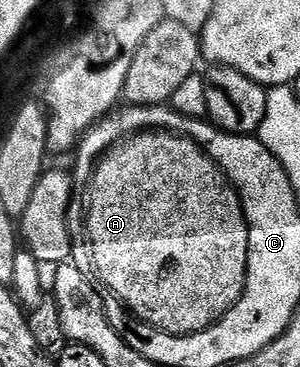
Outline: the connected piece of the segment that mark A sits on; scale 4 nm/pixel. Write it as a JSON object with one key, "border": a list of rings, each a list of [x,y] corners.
{"border":[[[145,131],[137,135],[132,135],[126,141],[120,142],[114,149],[108,151],[101,159],[95,168],[95,174],[92,176],[89,184],[89,194],[86,196],[86,227],[88,233],[88,241],[90,243],[91,261],[93,264],[94,274],[99,274],[98,282],[102,286],[108,284],[111,285],[115,291],[119,292],[119,295],[123,296],[123,299],[127,301],[127,307],[129,309],[135,308],[138,312],[138,316],[141,321],[145,321],[149,325],[153,325],[159,331],[164,331],[167,335],[192,335],[198,331],[204,331],[209,329],[216,323],[222,315],[224,315],[236,301],[241,297],[241,293],[245,289],[245,277],[247,276],[247,258],[249,257],[249,229],[247,228],[247,218],[243,212],[243,206],[239,200],[239,194],[236,193],[234,187],[231,186],[226,175],[224,175],[221,168],[215,164],[211,158],[207,155],[206,151],[202,147],[195,144],[192,139],[185,138],[184,135],[170,135],[167,131]]]}

